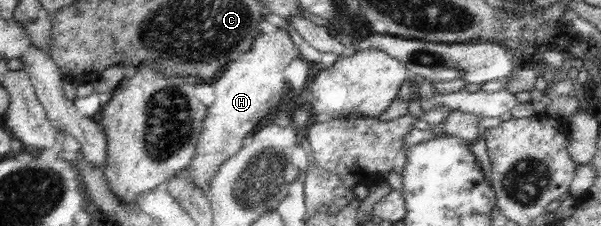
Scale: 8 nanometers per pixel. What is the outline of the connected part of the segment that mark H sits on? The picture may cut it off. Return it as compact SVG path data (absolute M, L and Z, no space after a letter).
M279 28L277 33L261 33L251 43L247 53L241 53L235 61L226 65L217 79L211 82L215 98L206 109L206 118L196 143L196 152L186 168L190 180L198 189L209 196L209 181L217 171L231 159L261 125L273 107L279 105L287 89L283 70L292 59L300 55L288 31Z

